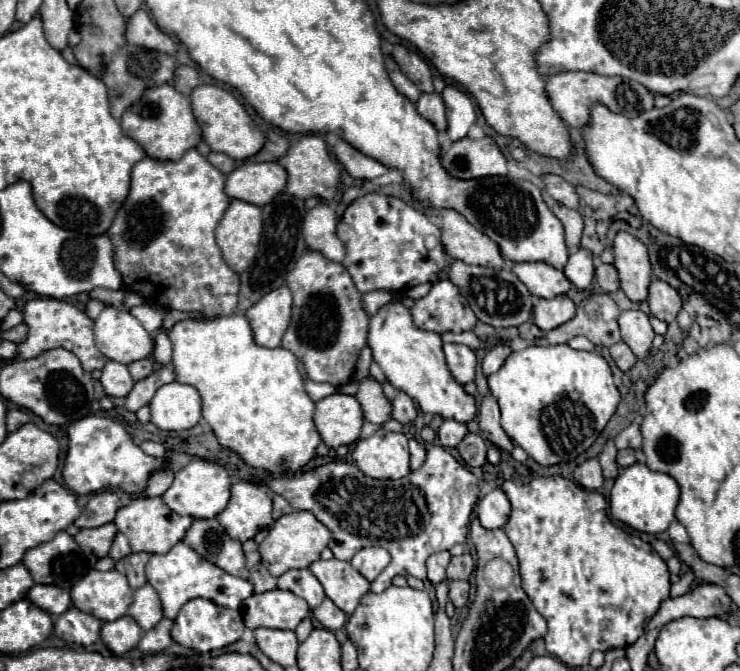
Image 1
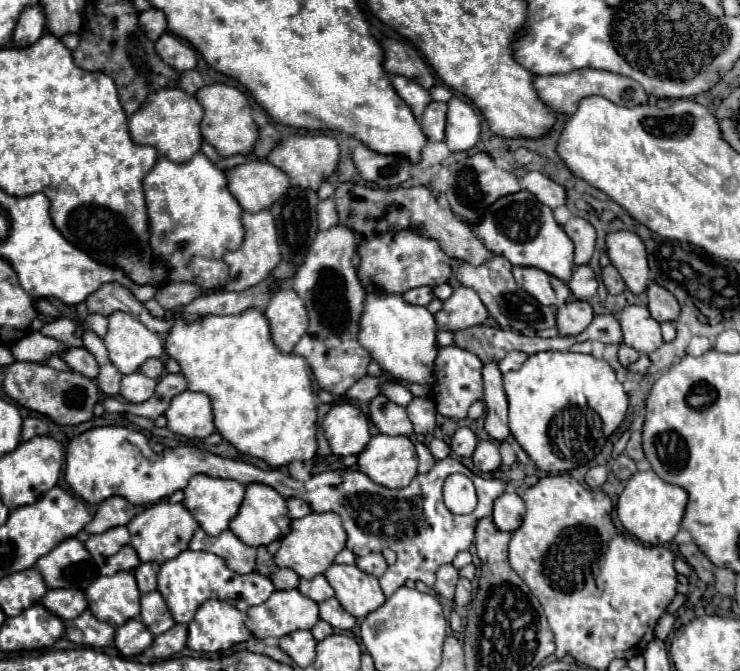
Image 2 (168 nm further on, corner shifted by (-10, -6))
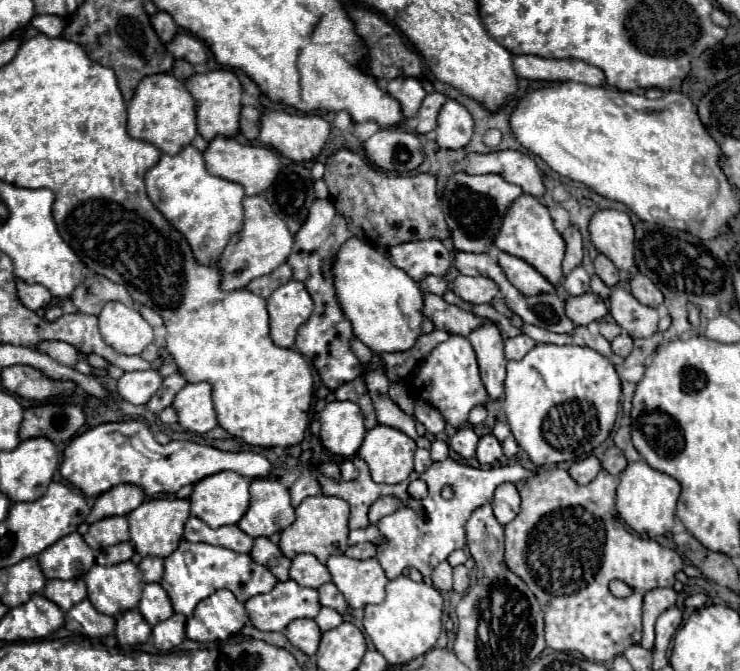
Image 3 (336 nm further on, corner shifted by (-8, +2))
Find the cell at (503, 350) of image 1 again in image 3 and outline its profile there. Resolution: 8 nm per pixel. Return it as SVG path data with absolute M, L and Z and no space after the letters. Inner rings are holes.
M525 334L509 338L509 340L505 340L505 358L507 360L521 360L533 346L535 346L535 340L531 340Z

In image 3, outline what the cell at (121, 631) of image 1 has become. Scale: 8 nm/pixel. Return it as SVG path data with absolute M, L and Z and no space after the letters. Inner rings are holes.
M133 608L129 612L123 612L117 618L115 634L117 634L117 640L121 646L143 644L151 636L151 626L145 624L145 618Z

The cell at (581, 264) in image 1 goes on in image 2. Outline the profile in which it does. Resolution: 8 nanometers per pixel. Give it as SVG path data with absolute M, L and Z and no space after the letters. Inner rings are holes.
M581 264L573 270L573 278L569 282L569 288L577 300L589 300L597 294L597 276L591 270L591 266Z

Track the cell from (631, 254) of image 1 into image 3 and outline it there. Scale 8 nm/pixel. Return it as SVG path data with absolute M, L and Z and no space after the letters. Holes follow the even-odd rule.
M613 208L595 212L589 220L589 236L597 252L605 254L619 270L635 266L633 224L625 212Z

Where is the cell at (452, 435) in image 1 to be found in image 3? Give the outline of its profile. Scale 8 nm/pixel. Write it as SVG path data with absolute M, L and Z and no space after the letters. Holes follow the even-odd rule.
M463 426L457 430L457 434L449 441L449 446L461 456L461 458L471 458L475 456L479 436L473 432L471 426Z

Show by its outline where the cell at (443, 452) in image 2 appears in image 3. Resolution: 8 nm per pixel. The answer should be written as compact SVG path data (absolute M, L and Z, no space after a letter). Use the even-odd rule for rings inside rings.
M435 440L433 446L431 446L431 460L433 462L441 462L447 456L449 456L449 446L445 442L441 442L441 440Z

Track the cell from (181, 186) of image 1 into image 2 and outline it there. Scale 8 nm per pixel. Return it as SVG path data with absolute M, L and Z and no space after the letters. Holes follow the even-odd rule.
M201 152L185 164L159 158L143 178L143 188L149 212L149 246L153 258L167 264L169 280L195 282L203 292L223 290L229 276L223 254L239 248L245 234L241 224L243 210L231 196L223 170Z

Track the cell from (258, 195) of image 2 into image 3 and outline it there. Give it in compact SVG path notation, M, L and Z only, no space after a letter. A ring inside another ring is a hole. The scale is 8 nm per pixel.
M215 136L213 140L209 140L207 148L203 150L203 158L205 158L205 166L209 174L241 184L247 196L263 194L273 182L273 176L277 176L277 168L279 168L279 160L271 148L255 146L255 144L241 144L239 140L227 138L227 136Z

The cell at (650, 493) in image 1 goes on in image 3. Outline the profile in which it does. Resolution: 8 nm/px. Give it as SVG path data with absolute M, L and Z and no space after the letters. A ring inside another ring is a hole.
M645 460L631 462L625 472L621 474L621 482L617 486L617 510L621 520L627 522L627 526L639 534L645 534L649 538L657 538L667 534L675 524L675 504L679 498L681 486L675 478L653 470Z

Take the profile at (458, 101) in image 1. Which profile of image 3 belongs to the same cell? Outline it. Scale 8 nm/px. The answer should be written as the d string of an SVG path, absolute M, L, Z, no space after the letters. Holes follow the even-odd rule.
M447 100L437 118L437 146L443 150L463 148L473 136L473 118L471 114L455 100Z

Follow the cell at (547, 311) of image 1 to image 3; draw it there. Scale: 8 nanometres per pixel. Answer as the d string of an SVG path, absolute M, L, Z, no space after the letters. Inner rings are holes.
M585 292L581 296L569 296L565 312L577 326L587 326L593 320L601 320L607 314L607 306L601 296Z

